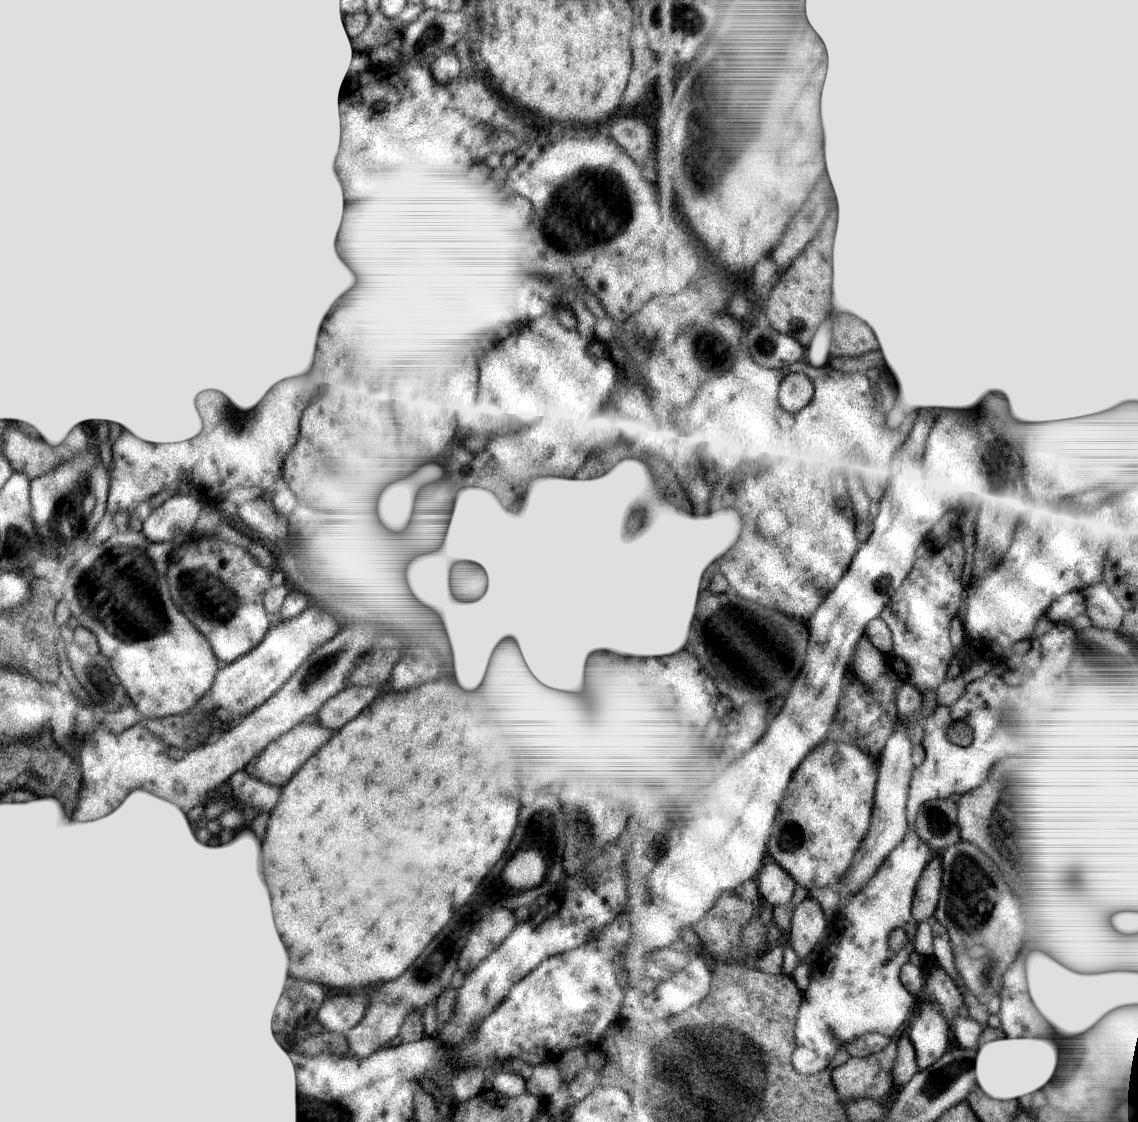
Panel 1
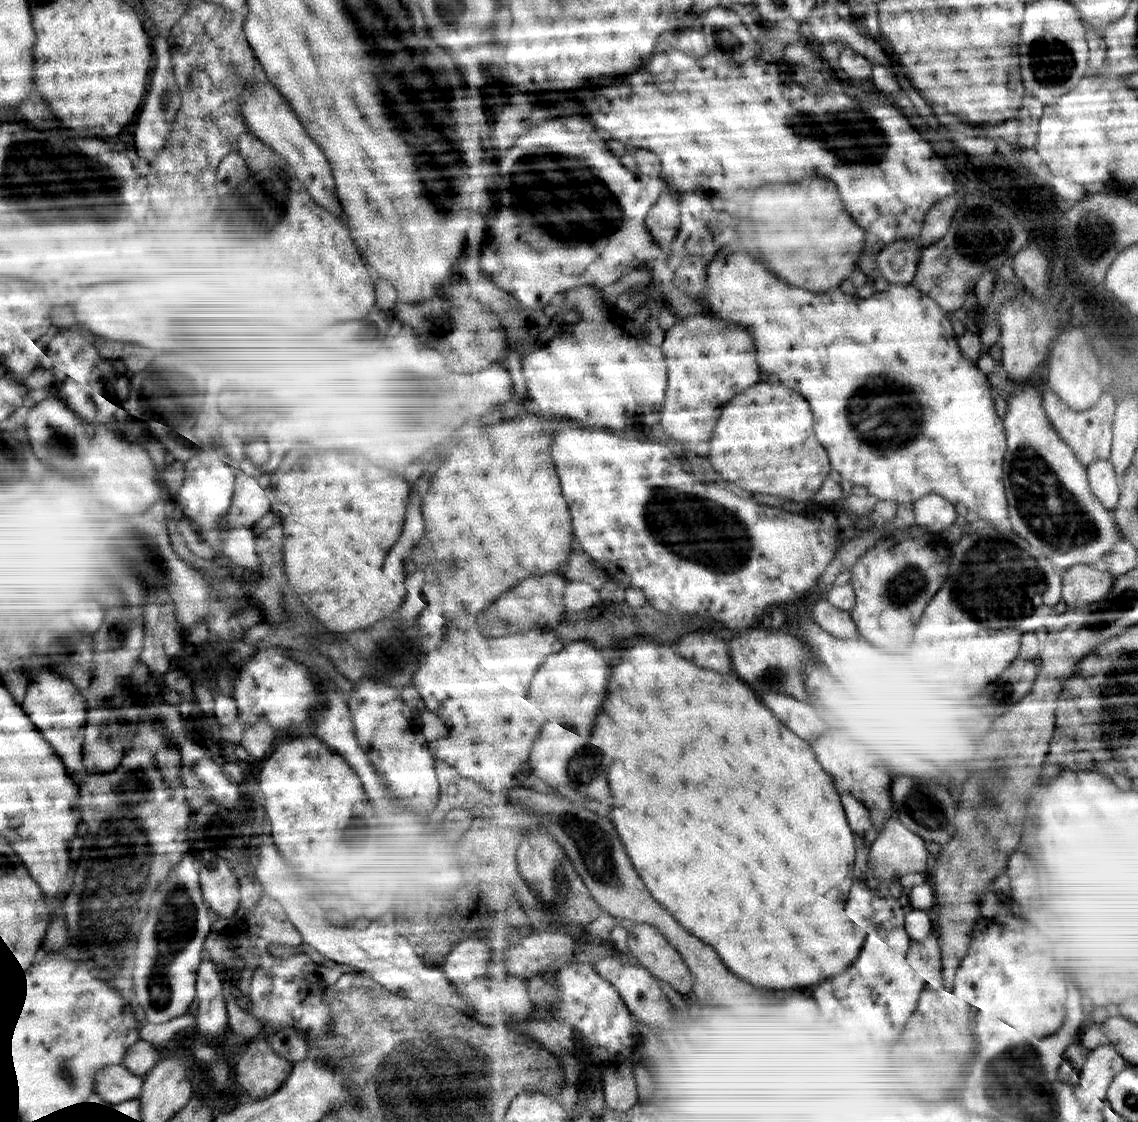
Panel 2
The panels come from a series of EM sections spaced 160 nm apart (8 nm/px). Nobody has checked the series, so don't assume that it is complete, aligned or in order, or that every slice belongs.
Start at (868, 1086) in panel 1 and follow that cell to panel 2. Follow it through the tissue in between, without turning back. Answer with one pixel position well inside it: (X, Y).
(260, 1070)

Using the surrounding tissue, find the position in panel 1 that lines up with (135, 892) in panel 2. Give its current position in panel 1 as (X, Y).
(1001, 880)

